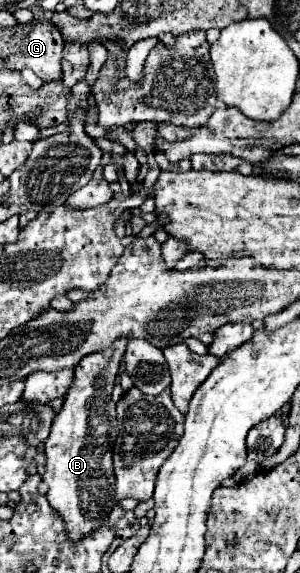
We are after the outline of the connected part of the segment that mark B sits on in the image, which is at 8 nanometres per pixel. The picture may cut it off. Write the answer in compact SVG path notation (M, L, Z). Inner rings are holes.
M118 339L104 351L86 355L76 367L76 381L64 397L64 405L54 417L48 439L44 441L46 473L42 481L48 485L46 499L60 515L70 543L78 543L84 535L102 527L116 505L112 453L114 433L118 433L116 405L110 399L116 383L118 367L128 339Z

